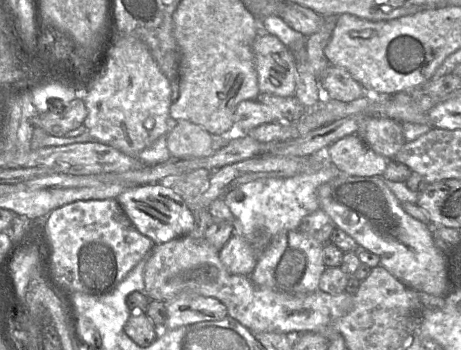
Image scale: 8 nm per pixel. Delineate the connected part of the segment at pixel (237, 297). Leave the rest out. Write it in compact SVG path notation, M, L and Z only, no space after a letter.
M188 235L154 245L145 266L144 284L144 294L150 300L167 302L183 291L214 297L227 307L230 317L251 332L324 334L327 326L350 311L354 299L354 295L346 291L331 295L318 290L294 296L259 287L250 276L229 273L220 260L219 250L205 238Z

